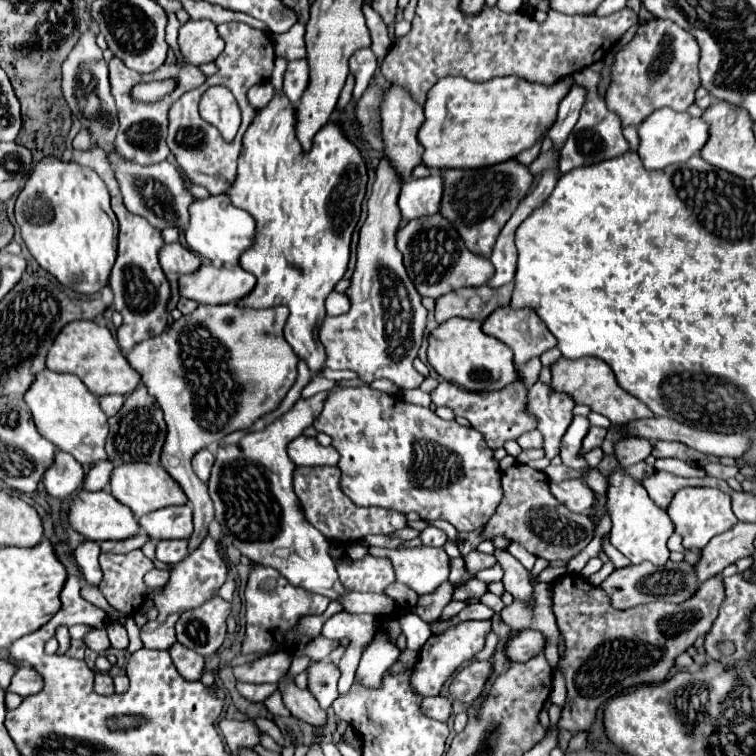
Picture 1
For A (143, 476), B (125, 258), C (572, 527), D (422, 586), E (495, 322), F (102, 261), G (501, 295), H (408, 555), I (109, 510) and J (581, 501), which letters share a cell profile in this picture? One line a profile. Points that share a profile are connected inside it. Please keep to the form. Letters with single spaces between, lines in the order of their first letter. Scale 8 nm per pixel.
A
B
C
D H
E
F
G
I
J

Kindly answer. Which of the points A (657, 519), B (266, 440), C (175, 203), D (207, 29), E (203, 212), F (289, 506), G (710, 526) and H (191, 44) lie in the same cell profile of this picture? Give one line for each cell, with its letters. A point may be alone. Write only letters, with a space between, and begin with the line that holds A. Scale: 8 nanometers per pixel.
A
B F
C
D H
E
G

